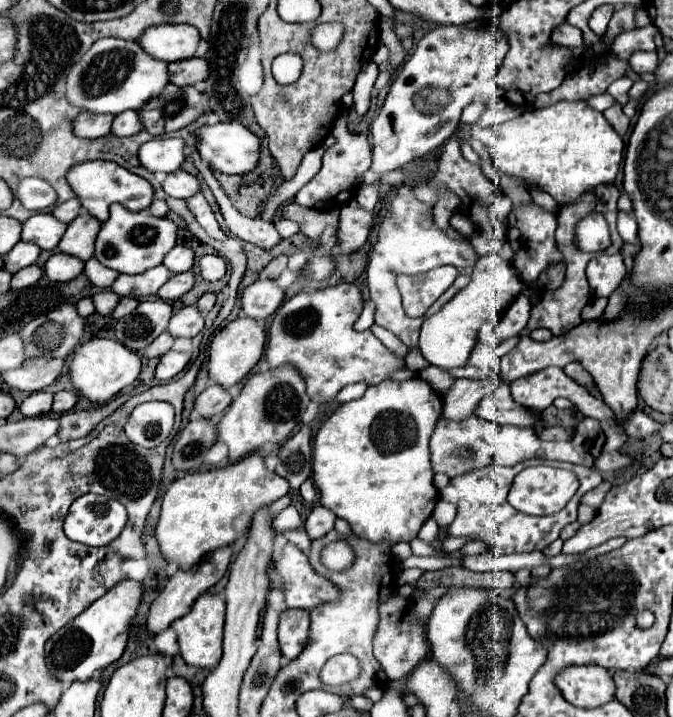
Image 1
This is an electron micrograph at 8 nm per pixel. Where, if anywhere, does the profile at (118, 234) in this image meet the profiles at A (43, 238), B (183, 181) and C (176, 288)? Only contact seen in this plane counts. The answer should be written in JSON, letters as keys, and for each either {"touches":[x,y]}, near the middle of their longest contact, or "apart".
{"A":"apart","B":"apart","C":"apart"}

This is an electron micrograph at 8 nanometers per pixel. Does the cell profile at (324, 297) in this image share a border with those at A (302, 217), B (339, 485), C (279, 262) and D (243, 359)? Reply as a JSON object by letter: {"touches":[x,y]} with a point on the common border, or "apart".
{"A":"apart","B":{"touches":[379,382]},"C":"apart","D":{"touches":[266,340]}}

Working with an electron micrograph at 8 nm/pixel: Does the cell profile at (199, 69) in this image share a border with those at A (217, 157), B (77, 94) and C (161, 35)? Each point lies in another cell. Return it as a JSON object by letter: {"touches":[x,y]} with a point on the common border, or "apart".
{"A":"apart","B":{"touches":[168,73]},"C":{"touches":[182,59]}}

